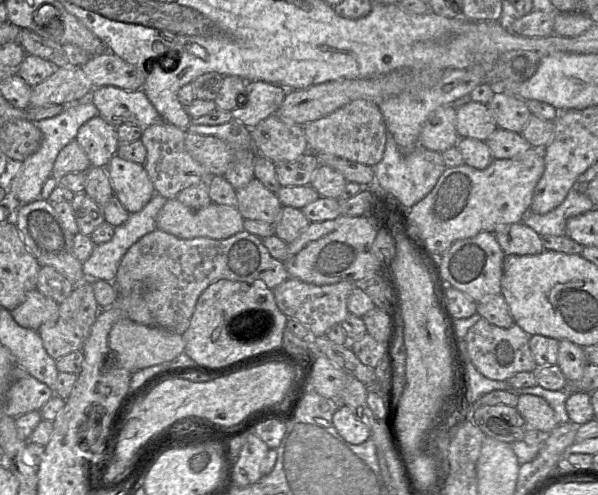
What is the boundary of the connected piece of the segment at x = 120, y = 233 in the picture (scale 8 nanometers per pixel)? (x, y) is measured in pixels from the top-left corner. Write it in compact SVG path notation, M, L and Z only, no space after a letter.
M155 193L143 209L130 213L123 224L114 227L113 237L108 242L96 245L89 258L82 262L86 278L114 283L120 261L127 250L157 228L157 214L166 200Z

